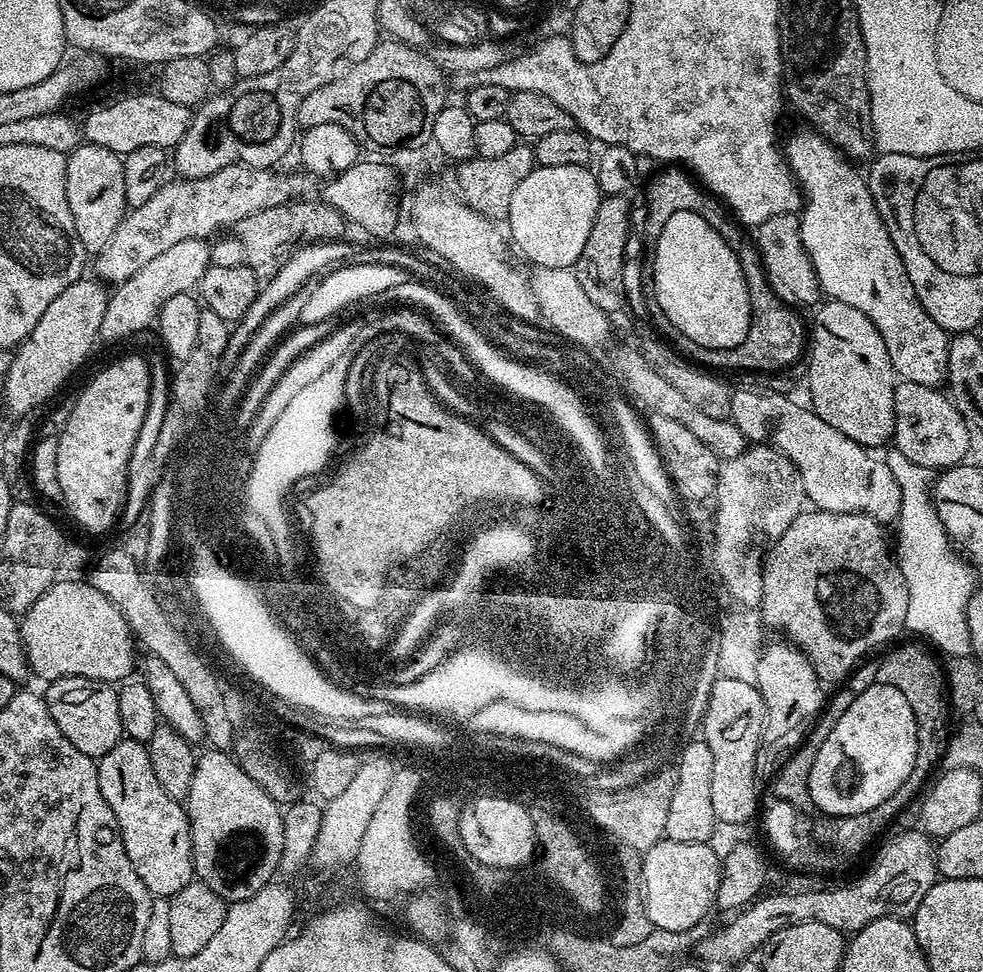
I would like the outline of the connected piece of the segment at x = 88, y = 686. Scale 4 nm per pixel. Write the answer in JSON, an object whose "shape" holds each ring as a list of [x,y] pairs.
{"shape":[[[64,676],[51,681],[43,689],[44,701],[48,704],[58,730],[82,750],[82,754],[99,758],[107,754],[122,739],[118,718],[118,691],[107,680],[91,680],[81,676]]]}

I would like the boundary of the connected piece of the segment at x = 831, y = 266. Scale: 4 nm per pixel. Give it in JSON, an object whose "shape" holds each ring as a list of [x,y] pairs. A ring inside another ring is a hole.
{"shape":[[[807,130],[808,132],[796,132],[788,140],[788,148],[786,144],[786,159],[789,168],[792,169],[793,176],[802,185],[802,196],[806,203],[802,208],[800,216],[800,233],[802,234],[802,242],[804,249],[808,251],[808,257],[812,260],[812,265],[816,271],[816,277],[820,283],[820,291],[825,297],[837,300],[838,302],[846,302],[846,306],[854,306],[854,310],[862,310],[862,314],[866,314],[866,318],[870,318],[870,322],[874,322],[874,326],[878,330],[878,334],[882,334],[882,342],[886,342],[886,350],[890,354],[890,362],[892,369],[896,371],[897,377],[901,381],[909,380],[915,384],[921,384],[927,388],[940,388],[948,378],[948,342],[949,333],[943,332],[938,326],[938,322],[934,322],[934,318],[930,318],[930,314],[926,314],[926,310],[922,310],[922,306],[918,302],[918,298],[914,294],[914,286],[910,286],[910,274],[906,274],[906,266],[902,262],[902,258],[898,254],[898,250],[894,246],[894,242],[890,238],[890,234],[886,230],[886,226],[882,222],[882,218],[876,209],[874,198],[868,189],[868,181],[863,175],[860,176],[855,172],[853,165],[850,163],[844,153],[839,152],[836,147],[824,136],[815,130]]]}

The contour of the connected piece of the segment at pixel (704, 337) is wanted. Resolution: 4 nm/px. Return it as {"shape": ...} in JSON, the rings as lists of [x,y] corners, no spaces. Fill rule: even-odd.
{"shape":[[[687,210],[662,226],[655,247],[660,251],[650,271],[658,304],[687,338],[715,350],[735,348],[746,338],[752,321],[748,283],[740,260],[706,218]]]}

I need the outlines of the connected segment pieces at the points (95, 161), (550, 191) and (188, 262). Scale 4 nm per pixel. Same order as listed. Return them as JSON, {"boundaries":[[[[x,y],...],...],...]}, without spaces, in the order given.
{"boundaries":[[[[87,142],[67,153],[67,158],[66,202],[70,202],[70,218],[74,218],[74,230],[78,230],[78,242],[82,242],[85,253],[95,254],[114,238],[114,230],[118,230],[124,213],[129,211],[122,174],[124,161],[121,153]]],[[[550,166],[532,169],[522,186],[514,190],[506,221],[510,240],[520,247],[520,252],[537,268],[572,268],[590,238],[590,226],[594,226],[594,214],[602,193],[596,177],[585,166]]],[[[187,239],[162,251],[109,295],[99,337],[114,342],[146,329],[151,323],[153,325],[160,308],[174,295],[193,291],[211,264],[211,247],[205,239]]]]}

